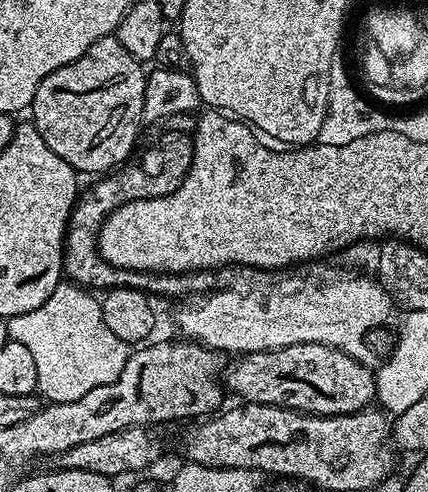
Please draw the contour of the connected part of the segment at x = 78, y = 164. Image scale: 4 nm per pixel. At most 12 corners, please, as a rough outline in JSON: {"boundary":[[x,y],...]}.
{"boundary":[[114,35],[37,85],[30,122],[77,173],[114,172],[144,64]]}

